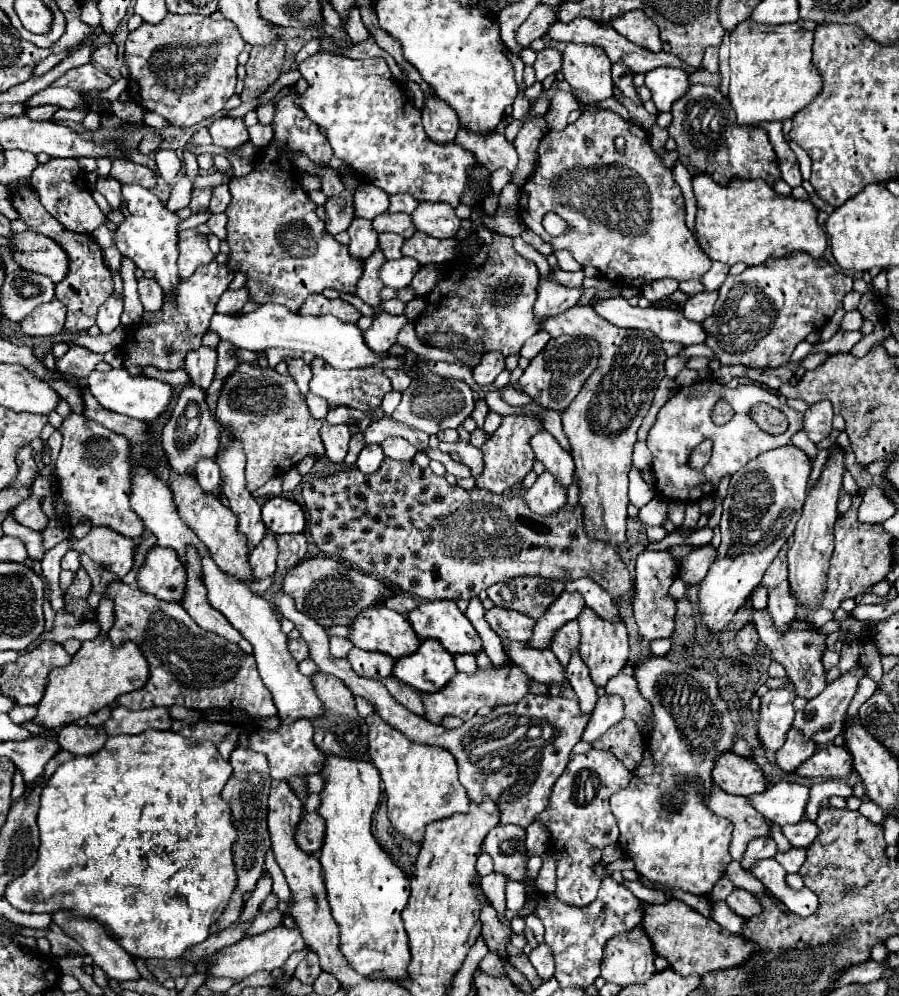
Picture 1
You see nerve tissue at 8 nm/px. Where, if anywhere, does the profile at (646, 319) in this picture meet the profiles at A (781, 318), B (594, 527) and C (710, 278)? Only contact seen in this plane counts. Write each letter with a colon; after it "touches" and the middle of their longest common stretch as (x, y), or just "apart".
A: touches (703, 331)
B: touches (619, 326)
C: apart

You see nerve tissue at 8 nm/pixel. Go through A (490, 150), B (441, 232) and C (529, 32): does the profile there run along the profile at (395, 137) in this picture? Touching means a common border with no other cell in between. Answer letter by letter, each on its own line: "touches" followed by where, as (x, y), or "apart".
A: touches (466, 150)
B: touches (438, 202)
C: apart

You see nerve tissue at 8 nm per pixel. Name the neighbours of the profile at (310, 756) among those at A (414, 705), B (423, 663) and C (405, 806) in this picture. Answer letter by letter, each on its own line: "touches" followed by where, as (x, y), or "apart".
A: apart
B: apart
C: apart

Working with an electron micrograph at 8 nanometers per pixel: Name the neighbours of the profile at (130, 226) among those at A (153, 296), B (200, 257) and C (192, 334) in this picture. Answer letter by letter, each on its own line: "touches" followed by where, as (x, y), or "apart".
A: touches (159, 285)
B: touches (178, 255)
C: touches (174, 289)

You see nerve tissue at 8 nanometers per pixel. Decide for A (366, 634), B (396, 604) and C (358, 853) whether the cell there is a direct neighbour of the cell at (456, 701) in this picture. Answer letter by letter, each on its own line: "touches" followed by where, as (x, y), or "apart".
A: apart
B: apart
C: apart

